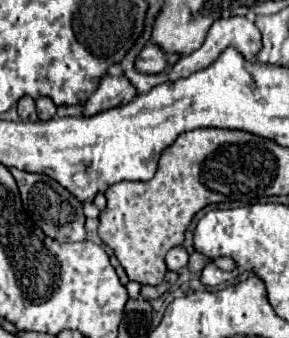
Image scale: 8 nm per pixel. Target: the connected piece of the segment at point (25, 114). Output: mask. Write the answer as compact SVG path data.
M23 96L19 102L17 102L17 110L19 110L19 116L23 120L37 120L37 114L35 114L35 100L31 96Z

